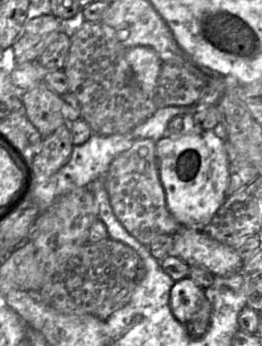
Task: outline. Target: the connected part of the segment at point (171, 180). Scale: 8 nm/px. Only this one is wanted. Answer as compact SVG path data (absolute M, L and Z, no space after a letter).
M209 130L201 134L185 134L177 139L163 138L156 142L159 176L165 191L166 205L173 217L186 228L201 230L227 198L230 185L229 161L225 141Z

